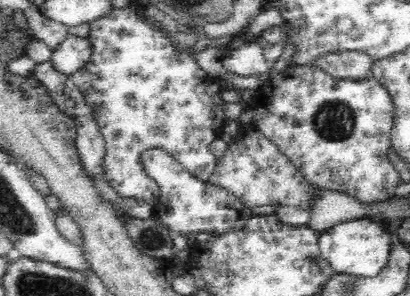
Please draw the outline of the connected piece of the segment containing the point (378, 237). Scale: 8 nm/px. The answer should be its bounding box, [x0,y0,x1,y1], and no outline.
[318,217,391,277]

